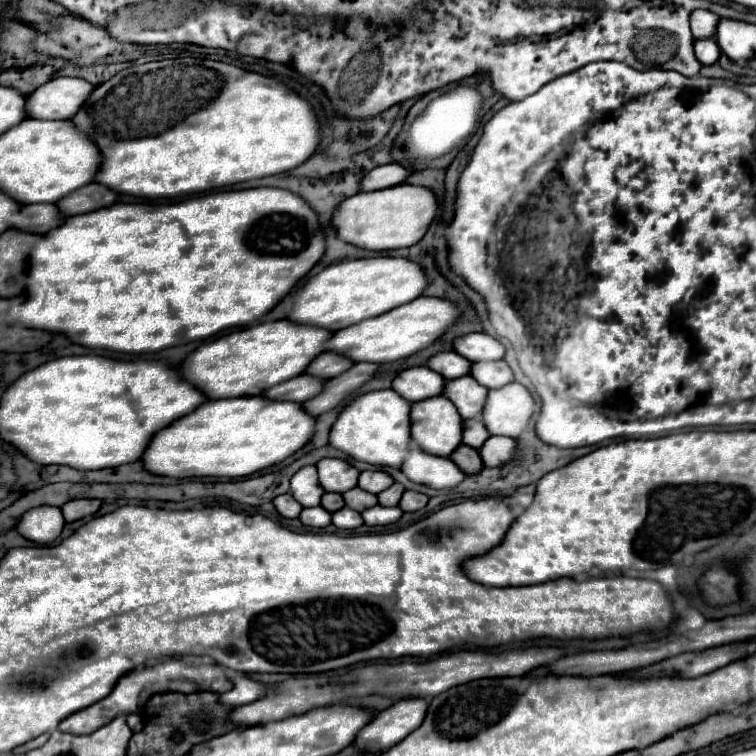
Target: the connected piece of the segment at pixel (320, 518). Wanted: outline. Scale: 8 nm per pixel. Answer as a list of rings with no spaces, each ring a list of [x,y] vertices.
[[[315,506],[315,508],[303,508],[299,520],[301,520],[305,526],[325,528],[325,526],[331,524],[331,512],[327,512],[327,510],[321,508],[321,506]]]

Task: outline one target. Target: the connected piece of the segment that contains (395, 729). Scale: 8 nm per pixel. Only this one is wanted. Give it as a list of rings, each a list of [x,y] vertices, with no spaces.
[[[411,698],[397,700],[391,708],[379,712],[355,738],[355,746],[363,752],[383,752],[399,740],[407,738],[419,724],[427,712],[427,700]]]

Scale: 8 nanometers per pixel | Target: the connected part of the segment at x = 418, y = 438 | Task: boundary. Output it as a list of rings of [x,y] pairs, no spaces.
[[[433,396],[411,404],[411,440],[425,452],[449,456],[461,444],[463,420],[445,396]]]

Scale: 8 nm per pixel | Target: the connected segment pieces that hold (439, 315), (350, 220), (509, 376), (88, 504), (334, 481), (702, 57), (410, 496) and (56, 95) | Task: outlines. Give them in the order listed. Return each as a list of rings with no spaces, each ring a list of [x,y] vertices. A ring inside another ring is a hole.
[[[419,296],[417,300],[411,300],[411,302],[403,304],[401,308],[393,308],[391,312],[379,314],[375,318],[367,318],[359,324],[353,324],[351,328],[343,328],[343,330],[335,332],[327,340],[325,348],[327,348],[327,352],[341,354],[353,362],[373,362],[373,364],[395,362],[395,360],[407,358],[411,354],[415,354],[417,350],[429,346],[459,318],[459,314],[461,312],[457,310],[457,306],[447,300]],[[361,356],[381,356],[381,358],[361,358]]]
[[[399,184],[393,188],[359,192],[351,198],[345,198],[335,208],[331,224],[343,242],[353,244],[357,248],[381,252],[381,250],[407,248],[417,244],[425,236],[427,226],[431,224],[435,212],[437,212],[437,202],[431,190],[421,186]]]
[[[505,360],[495,362],[471,362],[471,376],[485,388],[501,388],[513,382],[513,372]]]
[[[71,500],[71,502],[63,504],[61,510],[65,516],[65,522],[73,522],[73,520],[95,514],[99,510],[99,506],[101,506],[101,500]]]
[[[323,458],[317,462],[317,470],[319,470],[319,482],[323,484],[325,492],[343,494],[357,486],[359,470],[351,464],[347,464],[345,460]]]
[[[701,38],[701,40],[695,40],[695,56],[701,64],[715,64],[719,60],[719,46],[715,40],[711,38]]]
[[[407,490],[399,502],[399,508],[403,512],[415,512],[415,510],[421,510],[425,504],[429,502],[429,496],[421,494],[421,492],[413,492],[413,490]]]
[[[53,78],[25,98],[25,114],[37,120],[67,120],[91,88],[95,86],[81,78]]]

